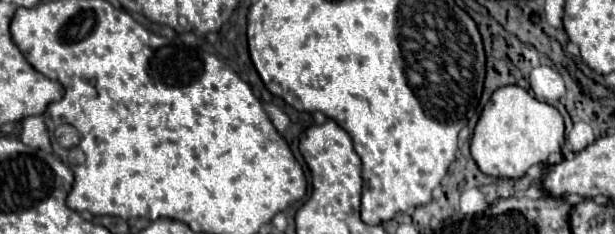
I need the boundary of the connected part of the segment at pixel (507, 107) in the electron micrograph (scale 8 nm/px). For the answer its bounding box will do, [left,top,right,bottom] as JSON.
[471,86,565,178]

